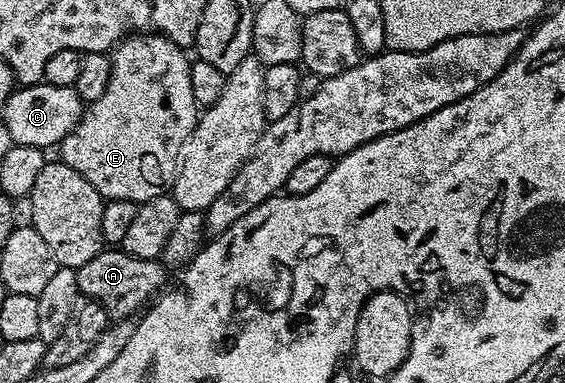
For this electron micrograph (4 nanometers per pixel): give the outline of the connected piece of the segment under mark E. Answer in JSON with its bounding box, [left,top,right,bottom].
[57,33,201,204]

